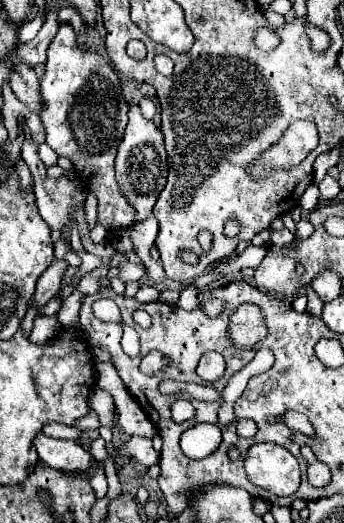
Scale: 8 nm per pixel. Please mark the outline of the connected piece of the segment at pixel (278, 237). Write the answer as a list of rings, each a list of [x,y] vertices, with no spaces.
[[[286,228],[271,232],[271,244],[285,246],[294,240],[295,236]]]

